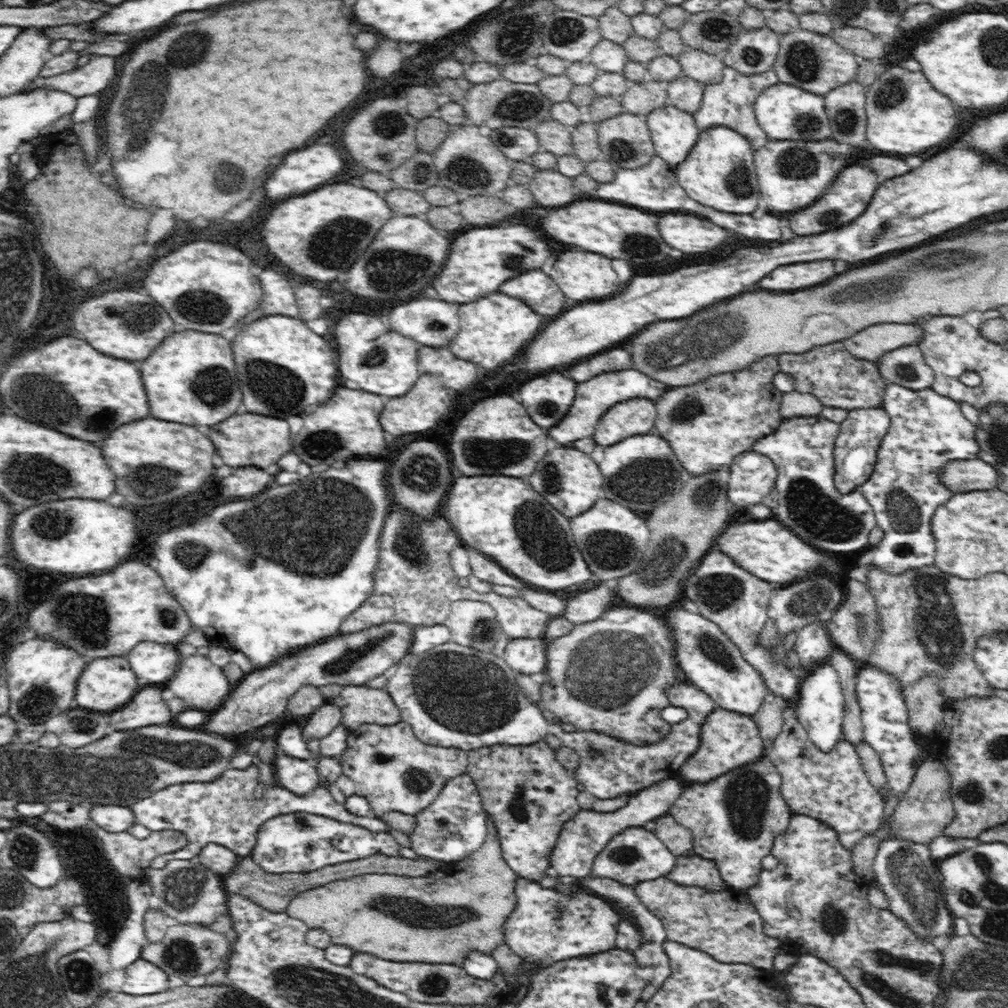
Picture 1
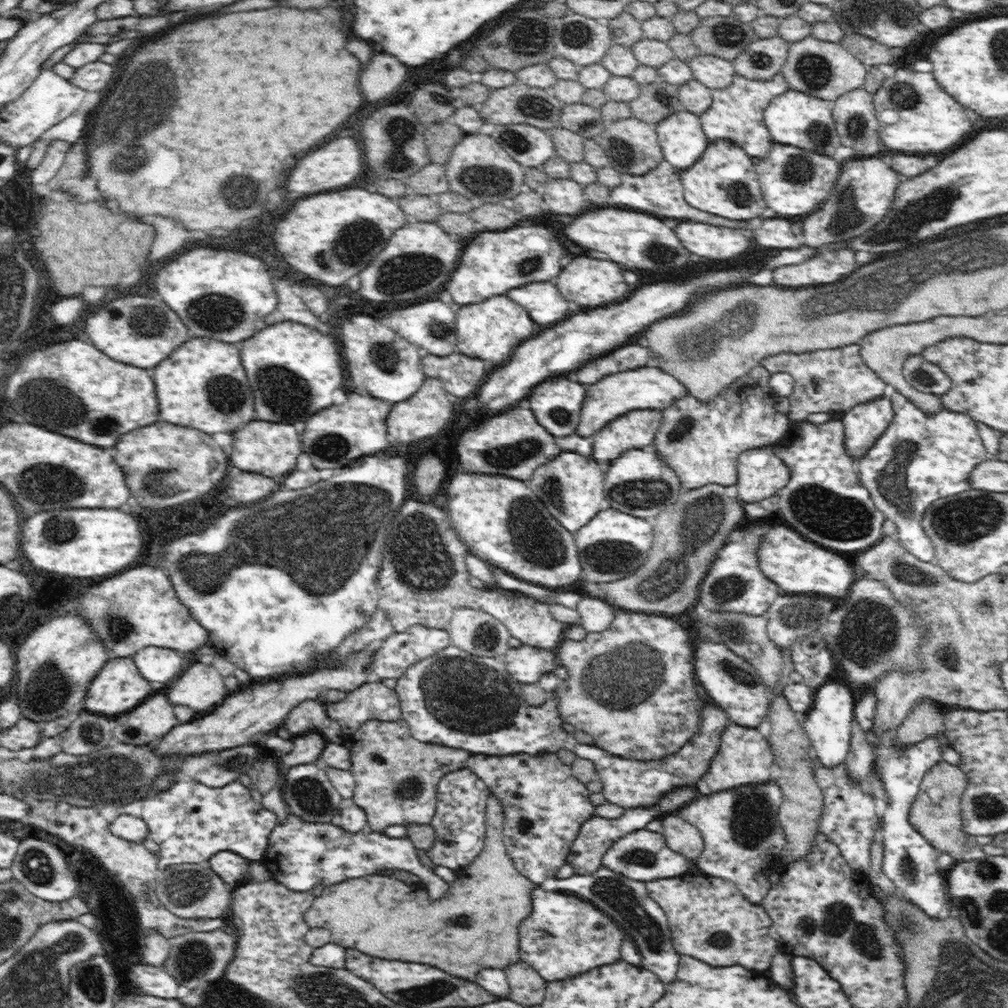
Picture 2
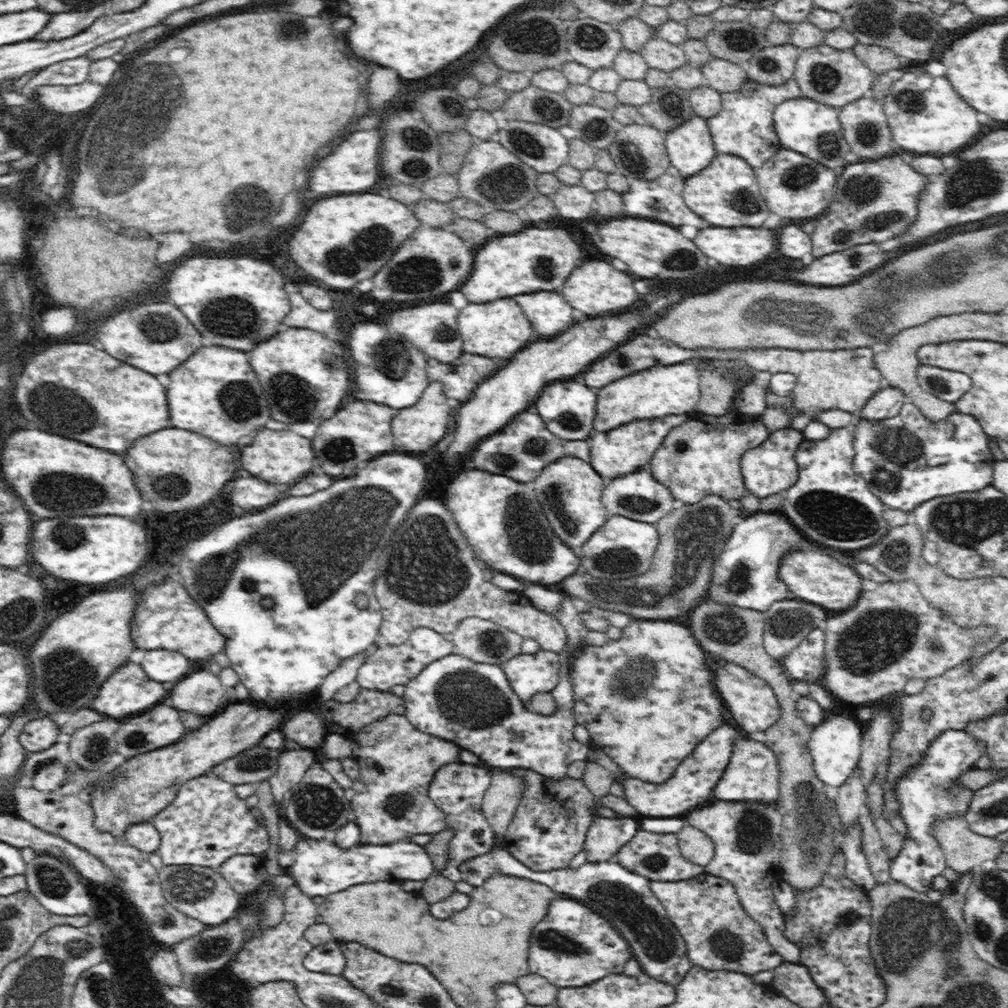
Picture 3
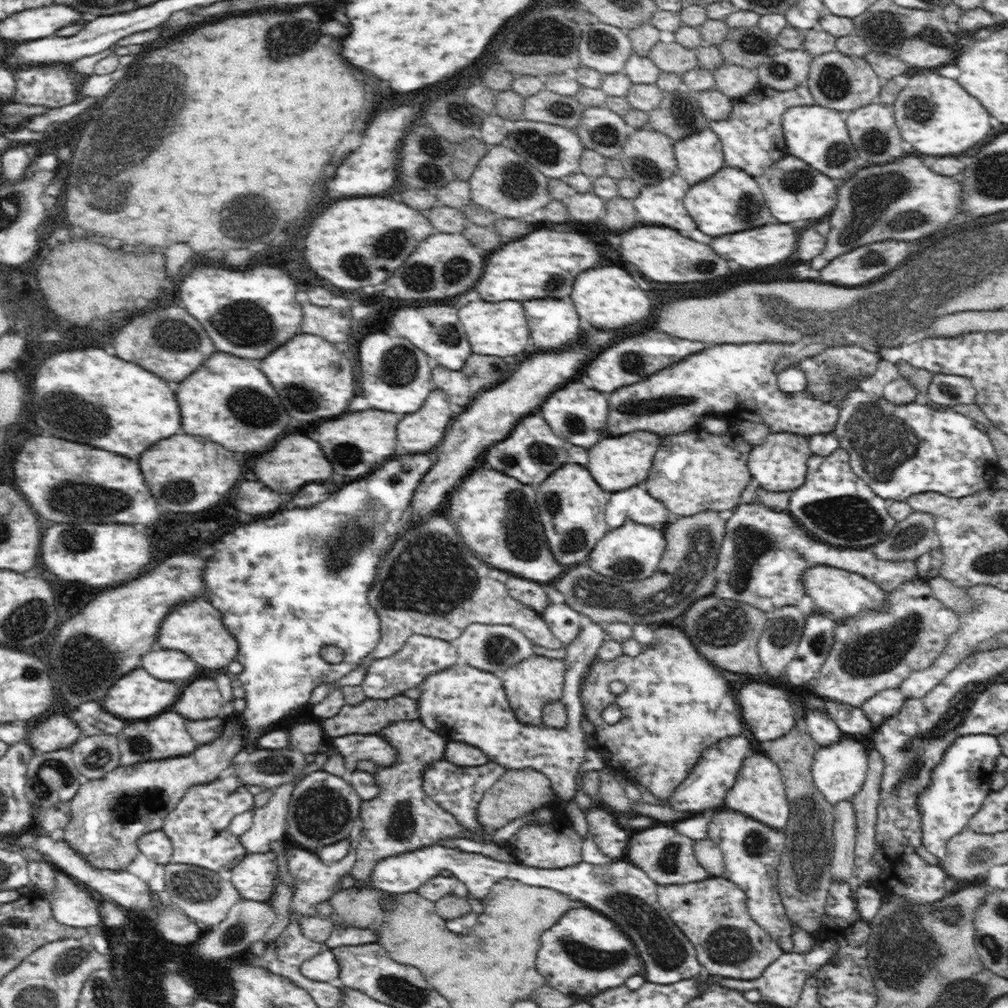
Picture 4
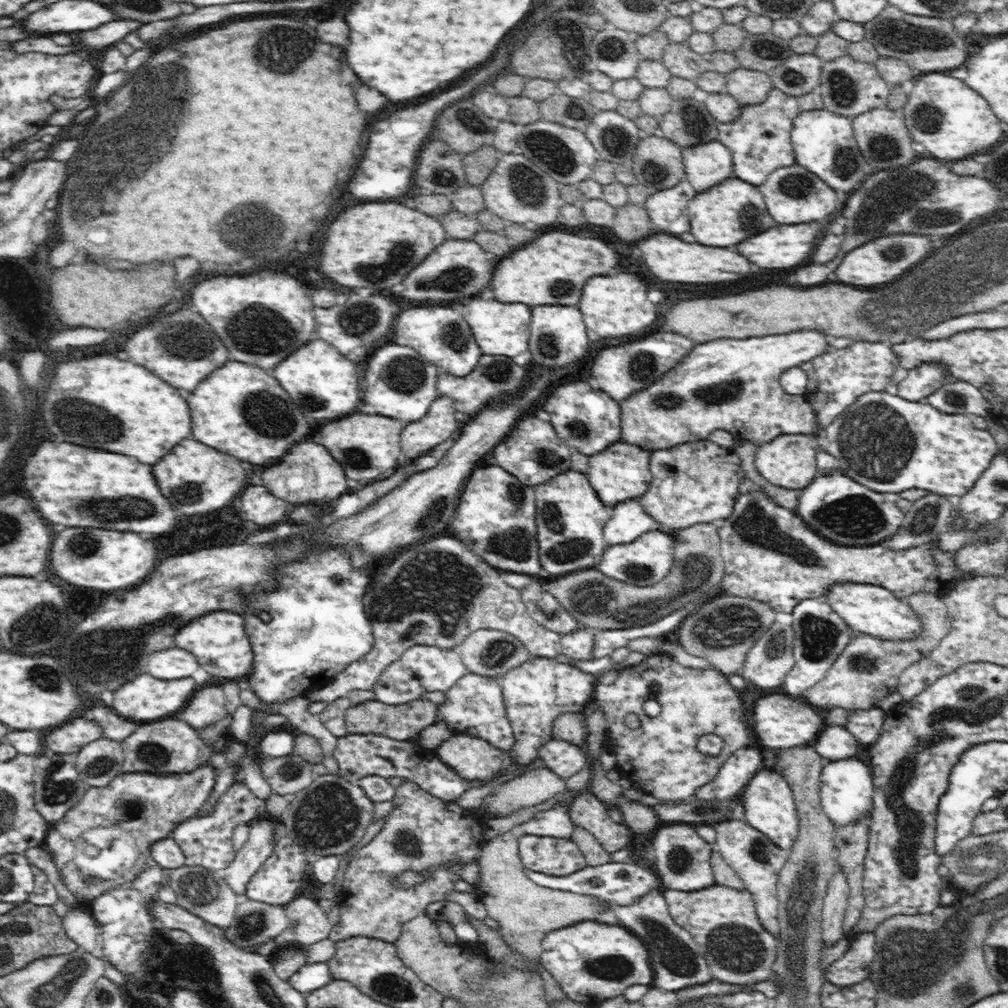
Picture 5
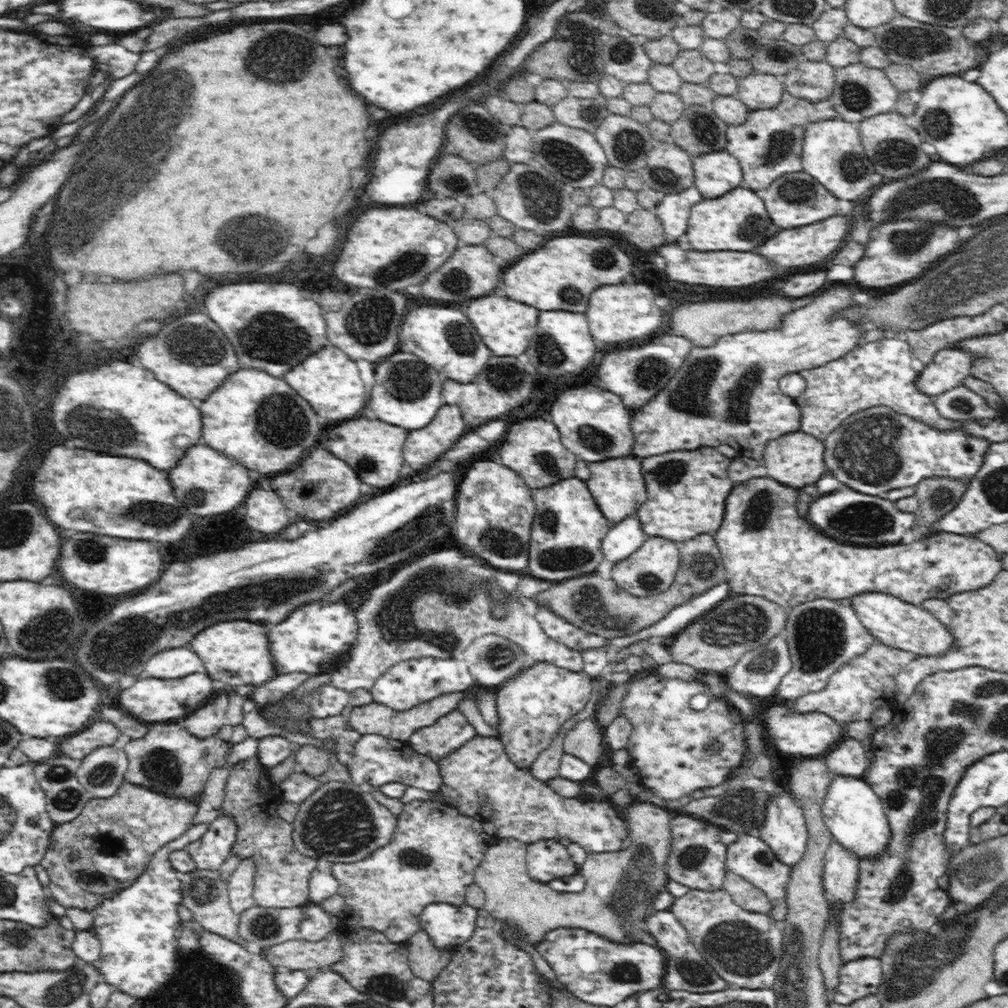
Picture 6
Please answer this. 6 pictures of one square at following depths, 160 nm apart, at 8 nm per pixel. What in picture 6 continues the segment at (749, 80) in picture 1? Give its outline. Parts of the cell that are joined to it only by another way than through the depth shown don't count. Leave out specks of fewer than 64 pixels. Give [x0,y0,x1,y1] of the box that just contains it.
[726,91,840,193]

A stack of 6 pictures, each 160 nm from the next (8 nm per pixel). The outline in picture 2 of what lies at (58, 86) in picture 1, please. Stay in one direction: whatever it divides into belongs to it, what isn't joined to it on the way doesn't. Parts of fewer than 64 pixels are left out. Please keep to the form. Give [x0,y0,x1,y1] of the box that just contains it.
[66,61,114,93]

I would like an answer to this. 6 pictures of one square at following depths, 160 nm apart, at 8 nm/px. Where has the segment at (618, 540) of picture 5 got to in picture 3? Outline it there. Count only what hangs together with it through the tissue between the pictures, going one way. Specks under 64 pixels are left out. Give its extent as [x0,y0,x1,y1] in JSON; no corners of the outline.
[601,465,674,523]

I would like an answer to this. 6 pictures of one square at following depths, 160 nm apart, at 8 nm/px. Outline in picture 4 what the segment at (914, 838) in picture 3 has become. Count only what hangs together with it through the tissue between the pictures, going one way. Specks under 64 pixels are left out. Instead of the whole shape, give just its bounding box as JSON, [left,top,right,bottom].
[922,734,1001,866]

